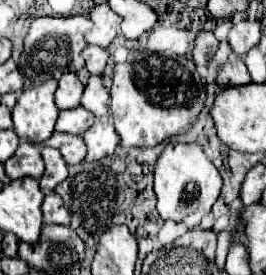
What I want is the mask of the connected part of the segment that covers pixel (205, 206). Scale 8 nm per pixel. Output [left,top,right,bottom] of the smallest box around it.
[155,143,223,229]

